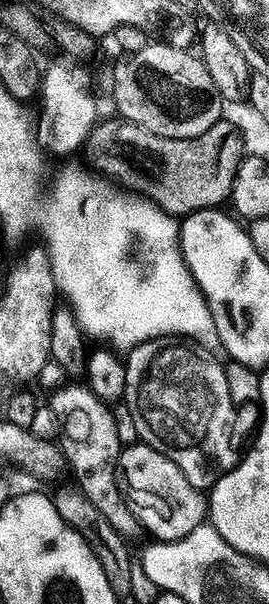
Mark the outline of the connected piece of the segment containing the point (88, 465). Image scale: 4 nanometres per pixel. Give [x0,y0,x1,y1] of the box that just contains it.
[49,384,143,540]

